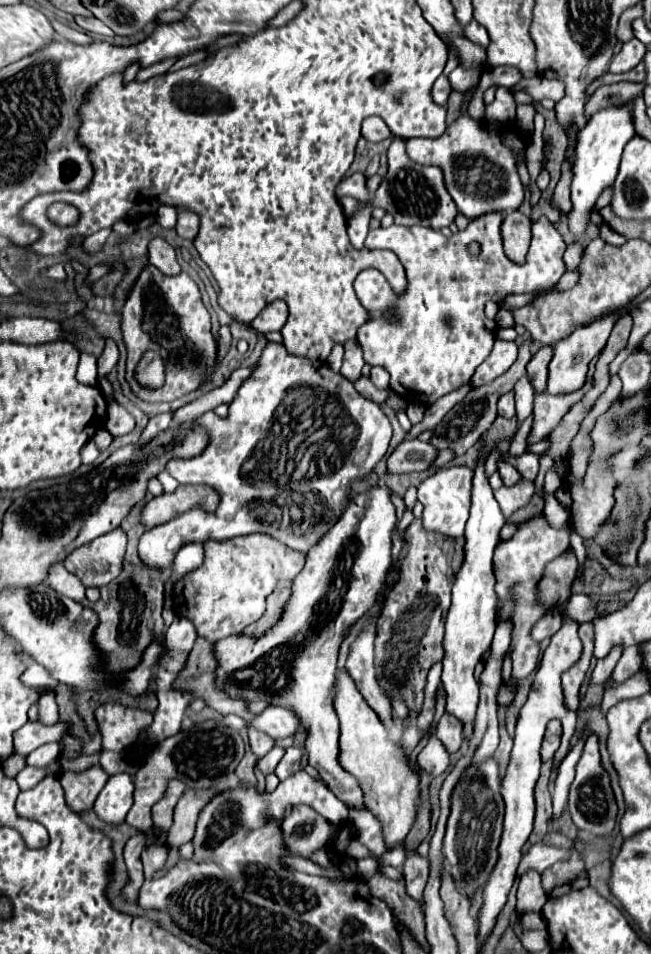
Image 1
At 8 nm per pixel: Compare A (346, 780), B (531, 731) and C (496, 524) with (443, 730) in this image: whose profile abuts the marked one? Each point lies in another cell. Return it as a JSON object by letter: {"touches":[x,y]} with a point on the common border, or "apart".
{"A":"apart","B":"apart","C":{"touches":[459,720]}}

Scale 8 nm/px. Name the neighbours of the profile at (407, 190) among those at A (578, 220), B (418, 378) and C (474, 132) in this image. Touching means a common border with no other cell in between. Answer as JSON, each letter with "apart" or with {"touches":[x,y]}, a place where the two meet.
{"A":"apart","B":{"touches":[415,225]},"C":{"touches":[441,172]}}

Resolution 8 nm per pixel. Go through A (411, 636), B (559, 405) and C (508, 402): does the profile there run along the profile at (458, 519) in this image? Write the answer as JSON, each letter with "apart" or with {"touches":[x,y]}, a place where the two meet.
{"A":{"touches":[438,532]},"B":"apart","C":"apart"}

